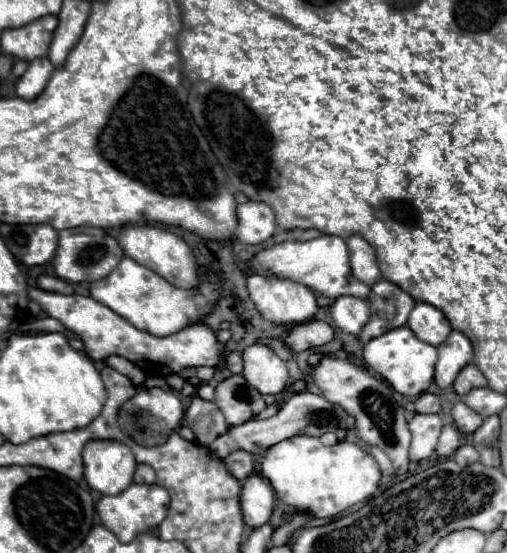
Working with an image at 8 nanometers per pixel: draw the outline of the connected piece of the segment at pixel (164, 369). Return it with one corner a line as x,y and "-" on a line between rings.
29,289
31,299
35,299
49,317
61,321
69,331
77,333
83,341
84,351
93,361
105,361
109,355
121,355
129,361
133,361
139,369
143,369
147,375
159,375
167,377
173,373
179,373
185,367
217,367
223,359
221,343
215,337
215,331
205,325
203,321
191,323
185,329
167,335
157,337
147,331
141,331
133,327
127,319
119,317
115,311
111,311
107,305
95,301
93,297
83,295
61,295
61,293
49,293
43,289

